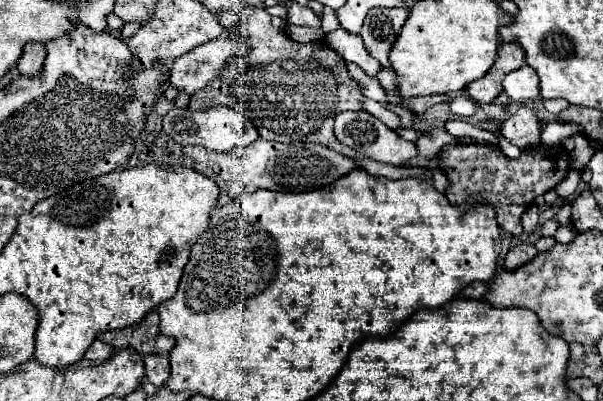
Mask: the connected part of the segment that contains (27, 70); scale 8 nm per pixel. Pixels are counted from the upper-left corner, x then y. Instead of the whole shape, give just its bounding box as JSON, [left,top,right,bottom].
[17,43,47,77]

